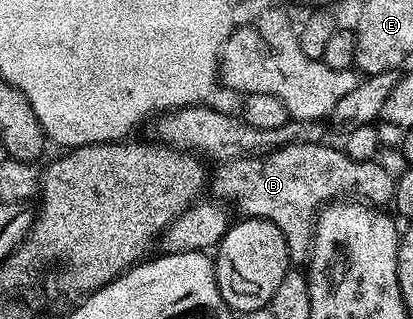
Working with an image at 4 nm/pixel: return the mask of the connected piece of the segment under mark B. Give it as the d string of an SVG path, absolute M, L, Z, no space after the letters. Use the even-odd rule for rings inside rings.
M321 142L318 144L291 144L285 148L271 149L263 153L263 155L245 154L225 164L228 165L226 165L225 168L221 170L220 177L218 177L217 180L213 182L213 184L211 181L210 192L212 188L214 195L221 196L221 198L216 197L221 201L236 200L237 206L240 207L242 211L244 211L243 215L245 217L274 222L274 226L278 226L278 230L282 230L282 238L286 238L288 254L293 261L307 261L312 250L312 230L316 226L316 214L320 211L321 208L324 207L325 204L331 204L332 201L341 198L359 198L361 201L367 202L373 206L388 206L392 203L394 198L394 190L396 189L396 181L394 179L393 173L388 173L387 170L384 169L382 165L380 165L380 162L377 162L376 160L351 160L343 150L341 150L339 147L331 148L331 146L328 145L328 142Z

